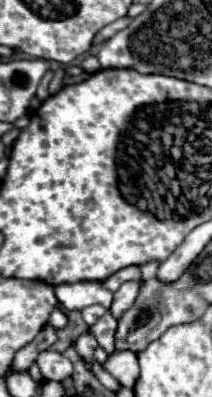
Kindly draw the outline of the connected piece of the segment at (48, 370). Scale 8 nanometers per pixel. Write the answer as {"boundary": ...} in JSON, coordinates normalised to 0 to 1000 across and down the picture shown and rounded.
{"boundary":[[[198,884],[179,894],[170,914],[179,914],[208,955],[302,960],[302,955],[321,955],[340,945],[340,914],[302,894],[283,894],[264,884]]]}

